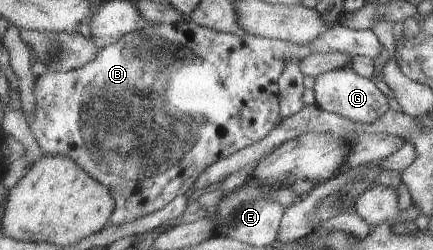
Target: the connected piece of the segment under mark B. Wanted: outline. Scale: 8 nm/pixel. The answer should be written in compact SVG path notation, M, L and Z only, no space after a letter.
M191 19L177 24L144 25L137 31L131 31L117 43L100 48L97 57L83 67L69 71L47 70L43 75L39 75L34 81L35 110L28 125L44 155L67 155L67 157L77 161L91 177L110 188L116 199L116 208L108 225L123 225L163 209L174 199L190 191L207 167L254 143L259 143L259 140L265 139L278 126L279 111L282 110L279 99L279 80L282 78L283 71L287 69L287 63L290 62L289 54L299 54L301 61L307 59L309 55L315 55L315 53L335 53L335 51L354 56L365 55L375 59L383 51L383 48L385 48L383 43L379 41L379 36L373 30L356 30L341 24L335 24L331 29L327 29L327 33L319 35L311 43L293 43L289 40L265 38L250 33L237 35L219 32L215 29L204 28Z

